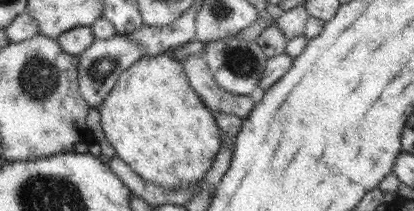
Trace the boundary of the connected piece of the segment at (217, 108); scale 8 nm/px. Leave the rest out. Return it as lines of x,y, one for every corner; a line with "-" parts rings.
191,54
184,68
190,86
212,113
234,115
244,120
254,109
258,96
234,95
220,88
202,54

